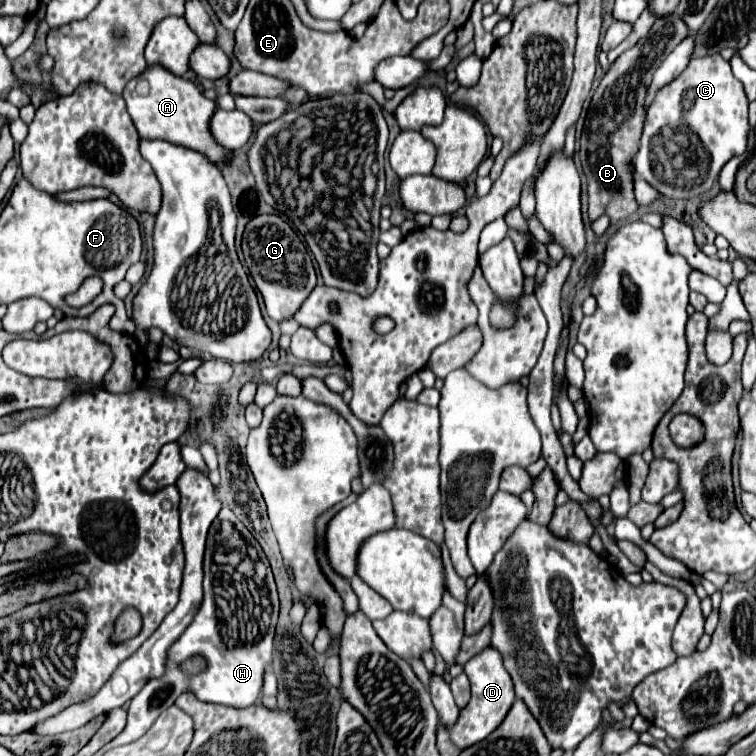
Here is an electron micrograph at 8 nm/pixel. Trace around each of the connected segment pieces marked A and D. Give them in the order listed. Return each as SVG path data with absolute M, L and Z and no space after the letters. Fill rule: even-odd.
M149 66L139 78L133 78L125 86L123 98L127 102L127 112L131 114L133 124L141 138L149 138L149 140L161 138L171 144L179 144L189 150L197 150L203 156L207 156L209 160L213 160L213 164L217 164L217 168L221 168L221 170L225 168L225 164L233 162L233 150L221 148L221 144L217 144L213 140L213 134L209 132L209 120L213 118L213 112L217 110L215 102L205 98L191 80L177 78L161 66ZM139 80L145 80L149 84L149 94L137 92Z
M493 646L485 648L485 652L479 652L477 656L473 656L473 660L469 660L469 680L471 680L471 700L461 710L455 726L451 728L451 740L461 750L487 738L503 722L505 714L515 702L513 680L505 664L501 662L501 652L497 652L497 648Z

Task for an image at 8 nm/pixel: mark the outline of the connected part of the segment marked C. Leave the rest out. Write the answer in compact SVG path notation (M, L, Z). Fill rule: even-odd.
M719 54L693 58L673 82L655 94L647 108L641 146L635 156L635 174L665 198L703 198L717 182L721 168L747 150L751 132L747 110L749 100L745 88L733 76L727 60ZM671 128L675 130L673 138L665 140Z

